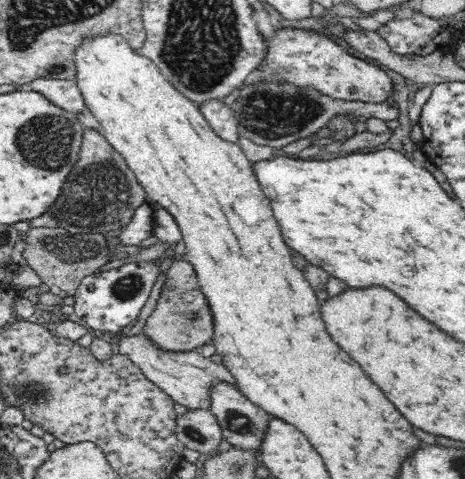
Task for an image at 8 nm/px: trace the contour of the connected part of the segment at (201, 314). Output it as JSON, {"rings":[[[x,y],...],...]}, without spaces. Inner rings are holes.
{"rings":[[[178,260],[166,267],[168,275],[156,308],[144,322],[143,333],[158,347],[172,352],[194,351],[199,346],[211,343],[214,318],[208,302],[201,292],[197,273],[190,262]]]}

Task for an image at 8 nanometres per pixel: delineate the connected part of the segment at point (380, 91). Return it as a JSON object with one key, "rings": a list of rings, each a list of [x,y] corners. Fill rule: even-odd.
{"rings":[[[281,28],[270,36],[266,56],[257,66],[255,80],[280,84],[311,86],[314,90],[338,100],[384,102],[393,96],[394,84],[386,72],[363,59],[348,53],[338,42],[324,34],[298,28]]]}

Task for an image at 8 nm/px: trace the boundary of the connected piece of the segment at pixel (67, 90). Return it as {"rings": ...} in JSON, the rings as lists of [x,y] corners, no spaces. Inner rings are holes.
{"rings":[[[34,79],[29,83],[19,84],[16,88],[20,91],[34,90],[39,92],[52,104],[74,114],[86,110],[84,97],[74,79]]]}

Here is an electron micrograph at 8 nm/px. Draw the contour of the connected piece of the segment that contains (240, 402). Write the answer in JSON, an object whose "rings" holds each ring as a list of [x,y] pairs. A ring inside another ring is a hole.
{"rings":[[[218,382],[212,388],[209,403],[209,410],[217,418],[223,437],[235,447],[254,449],[256,454],[260,455],[259,448],[261,447],[271,414],[254,404],[245,395],[242,395],[232,384],[221,384],[221,382]]]}

